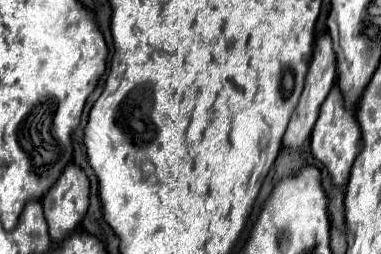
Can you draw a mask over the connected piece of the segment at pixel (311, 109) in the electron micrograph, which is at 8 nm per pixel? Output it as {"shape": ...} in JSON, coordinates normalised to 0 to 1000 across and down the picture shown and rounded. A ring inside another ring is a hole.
{"shape":[[[853,130],[827,161],[822,232],[816,232],[816,256],[811,256],[811,280],[806,280],[806,303],[801,303],[801,343],[795,343],[785,413],[780,413],[774,445],[764,453],[764,476],[753,492],[753,516],[748,516],[748,539],[743,539],[743,579],[774,594],[795,571],[801,547],[811,547],[816,508],[822,508],[822,492],[832,476],[832,453],[837,453],[837,421],[853,398],[874,327],[879,327],[879,209],[874,209],[874,185],[869,185],[869,146]]]}

